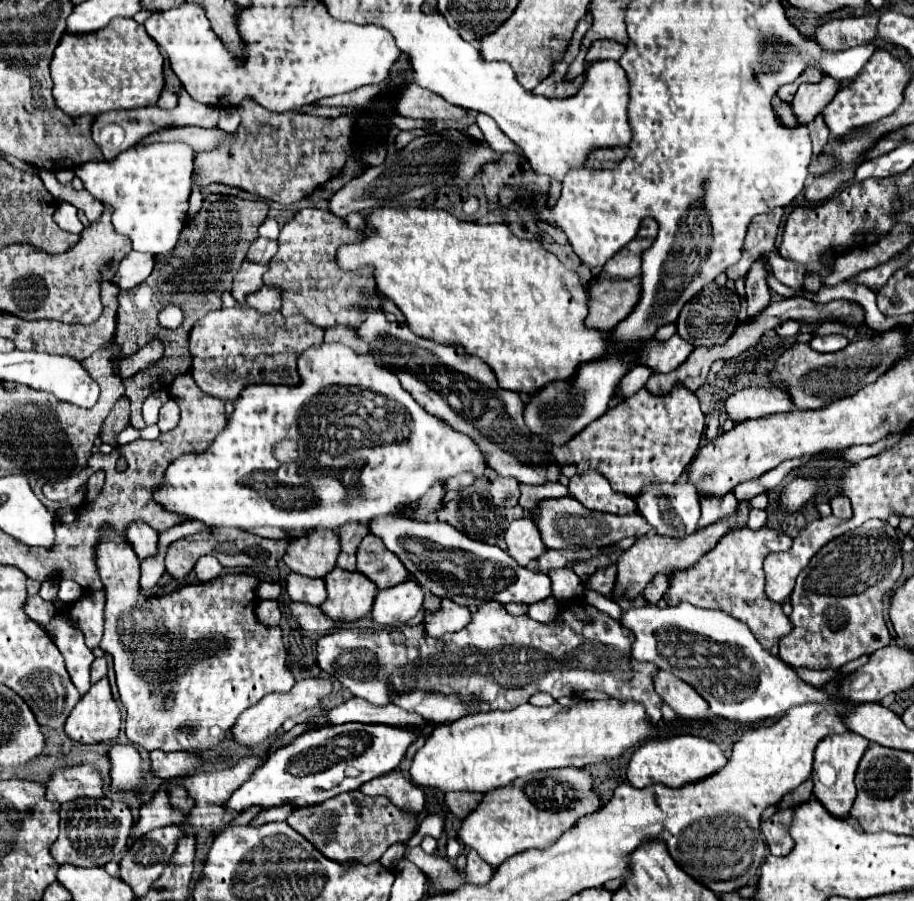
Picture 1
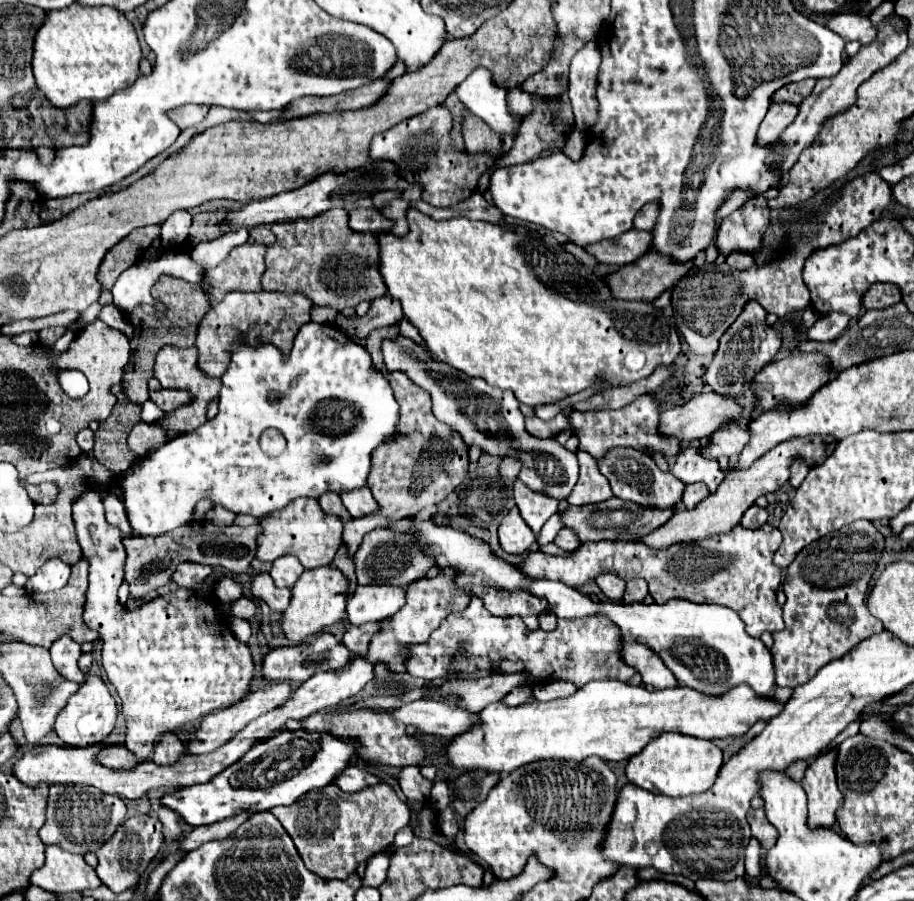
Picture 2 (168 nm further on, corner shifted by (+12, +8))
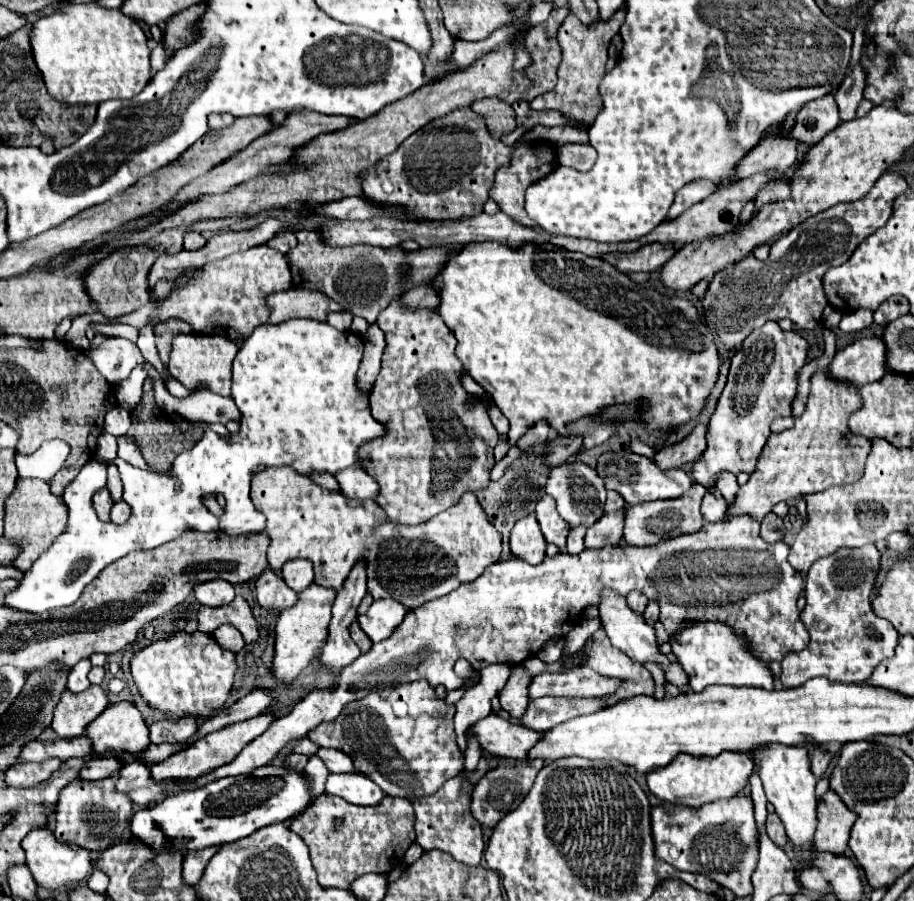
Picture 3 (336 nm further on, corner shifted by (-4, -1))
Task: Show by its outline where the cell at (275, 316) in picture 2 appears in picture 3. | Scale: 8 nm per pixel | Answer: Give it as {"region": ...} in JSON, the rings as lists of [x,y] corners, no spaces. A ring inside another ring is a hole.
{"region":[[[284,290],[274,292],[266,300],[268,308],[272,308],[272,324],[286,322],[292,318],[312,318],[324,322],[330,312],[340,312],[340,306],[314,290]]]}

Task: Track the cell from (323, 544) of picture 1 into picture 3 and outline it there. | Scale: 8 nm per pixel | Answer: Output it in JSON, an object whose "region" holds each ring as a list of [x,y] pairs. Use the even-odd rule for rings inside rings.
{"region":[[[270,468],[262,470],[252,478],[252,502],[258,512],[266,516],[266,532],[270,536],[268,562],[272,570],[280,570],[288,560],[304,557],[314,564],[314,582],[320,586],[340,588],[348,572],[362,558],[368,560],[368,588],[374,598],[394,598],[408,608],[440,598],[464,582],[478,578],[486,566],[500,558],[502,536],[488,522],[476,496],[466,492],[458,504],[434,516],[432,520],[418,526],[390,524],[382,508],[374,500],[348,500],[340,492],[330,492],[314,484],[312,480],[296,474],[292,468]]]}

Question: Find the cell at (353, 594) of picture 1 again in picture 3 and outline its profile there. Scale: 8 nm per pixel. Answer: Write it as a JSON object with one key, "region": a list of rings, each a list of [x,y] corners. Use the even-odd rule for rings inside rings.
{"region":[[[318,584],[308,586],[302,594],[298,594],[296,606],[280,612],[276,624],[276,656],[272,664],[272,672],[278,680],[292,682],[312,658],[320,656],[320,648],[324,646],[324,638],[328,636],[328,624],[332,620],[332,600],[336,598],[334,588],[324,588]]]}

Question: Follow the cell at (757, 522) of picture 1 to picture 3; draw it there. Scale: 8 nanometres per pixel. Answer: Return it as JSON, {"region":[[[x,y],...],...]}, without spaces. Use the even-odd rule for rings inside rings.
{"region":[[[770,512],[764,522],[760,524],[760,536],[768,542],[768,544],[774,544],[778,540],[784,538],[784,522],[782,518],[778,518],[774,512]]]}

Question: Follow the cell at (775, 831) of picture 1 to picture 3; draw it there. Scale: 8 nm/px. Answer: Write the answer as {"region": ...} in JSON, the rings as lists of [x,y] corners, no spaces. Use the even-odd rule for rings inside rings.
{"region":[[[768,814],[768,820],[766,820],[766,832],[770,836],[770,840],[778,846],[786,846],[788,838],[786,838],[786,832],[784,832],[784,824],[782,820],[776,816],[776,814]]]}

